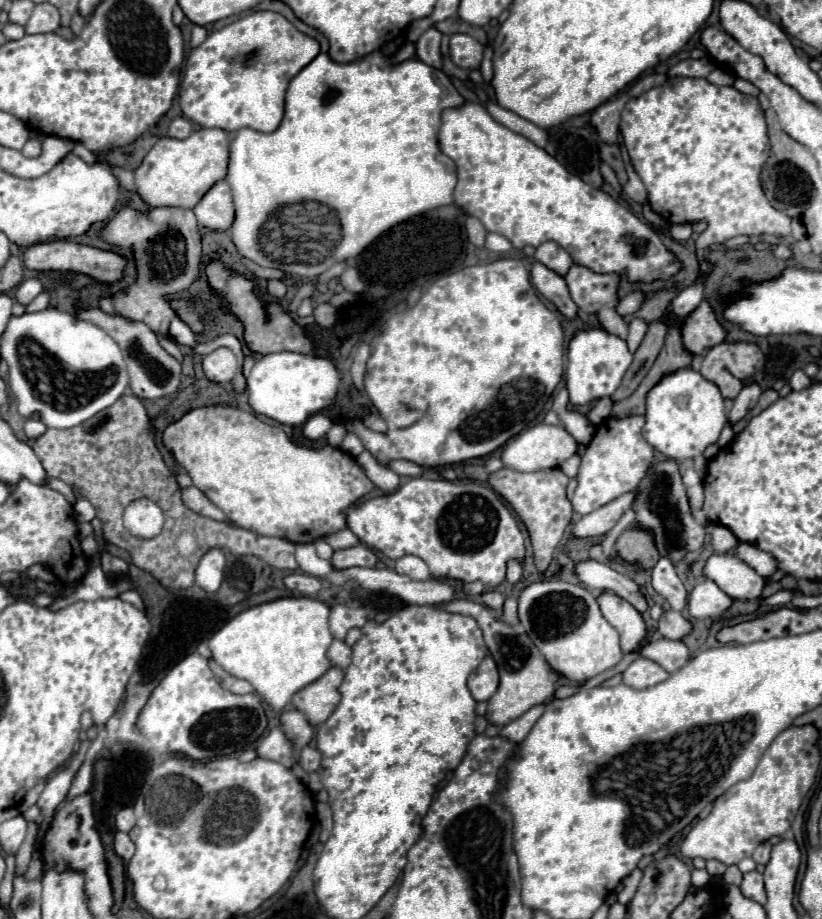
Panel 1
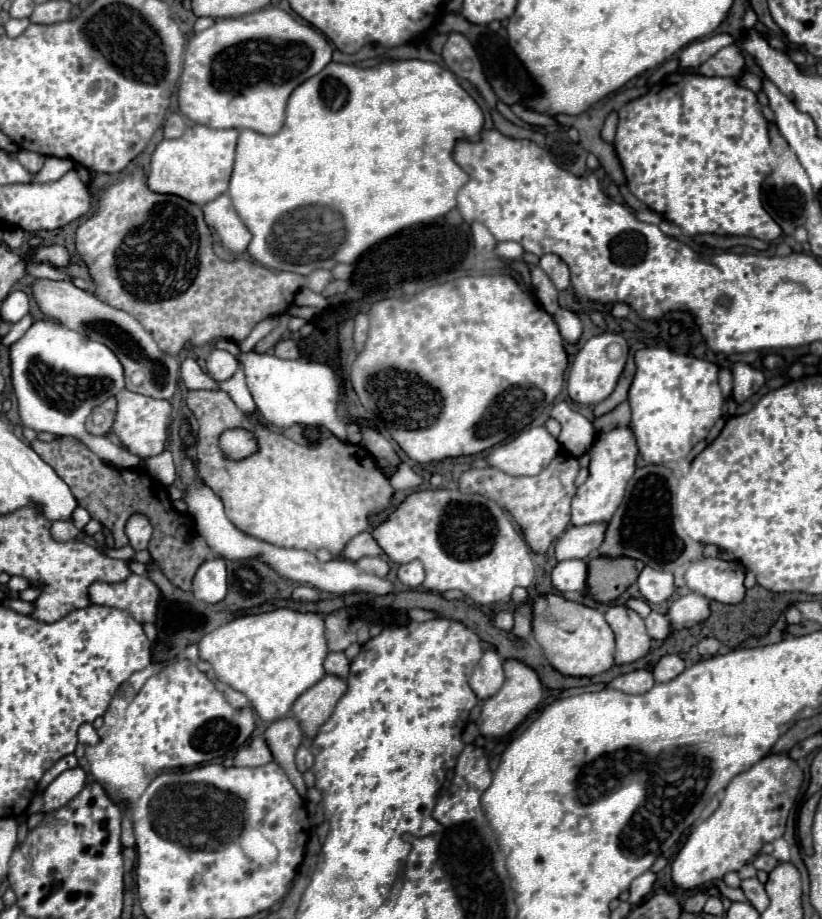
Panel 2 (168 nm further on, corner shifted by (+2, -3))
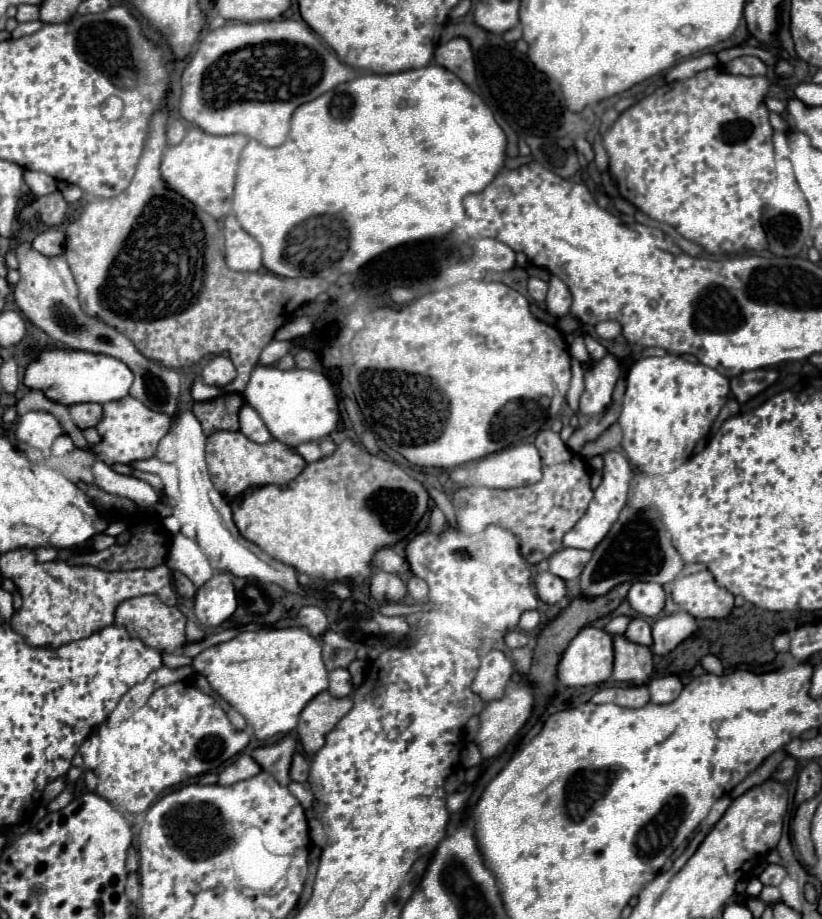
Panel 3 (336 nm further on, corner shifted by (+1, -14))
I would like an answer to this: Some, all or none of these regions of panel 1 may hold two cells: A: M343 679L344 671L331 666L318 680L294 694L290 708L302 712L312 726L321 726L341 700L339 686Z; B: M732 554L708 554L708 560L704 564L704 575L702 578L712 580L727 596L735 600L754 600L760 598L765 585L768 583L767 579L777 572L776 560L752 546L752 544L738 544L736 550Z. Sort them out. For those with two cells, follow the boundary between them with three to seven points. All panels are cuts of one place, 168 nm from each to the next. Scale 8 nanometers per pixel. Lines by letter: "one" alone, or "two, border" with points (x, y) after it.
A: one
B: two, border (734, 556), (751, 566), (766, 579)

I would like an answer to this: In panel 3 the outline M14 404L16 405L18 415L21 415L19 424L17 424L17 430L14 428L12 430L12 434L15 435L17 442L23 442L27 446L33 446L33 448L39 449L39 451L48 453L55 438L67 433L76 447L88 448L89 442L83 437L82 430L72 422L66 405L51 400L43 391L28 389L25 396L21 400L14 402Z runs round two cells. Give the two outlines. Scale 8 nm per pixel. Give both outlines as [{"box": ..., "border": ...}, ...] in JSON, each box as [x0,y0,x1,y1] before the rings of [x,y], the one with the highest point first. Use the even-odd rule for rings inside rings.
[{"box":[14,389,89,448],"border":[[[28,389],[25,396],[21,400],[14,402],[14,404],[18,415],[31,411],[53,414],[76,447],[88,448],[89,442],[83,437],[82,430],[72,422],[66,405],[51,400],[43,391]]]},{"box":[12,411,66,453],"border":[[[31,411],[21,415],[17,430],[13,428],[12,434],[17,442],[48,453],[55,438],[66,433],[53,414]]]}]

